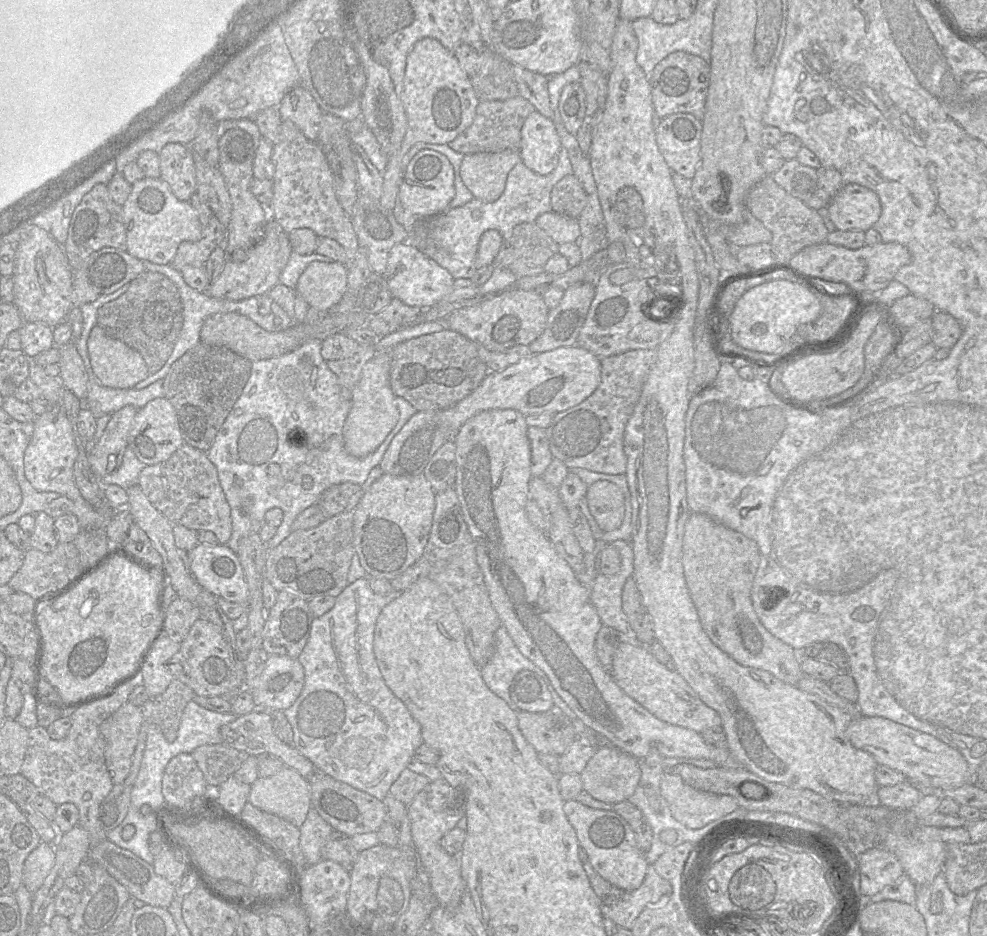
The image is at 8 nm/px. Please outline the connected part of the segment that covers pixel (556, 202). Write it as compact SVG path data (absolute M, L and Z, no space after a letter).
M573 174L562 178L552 189L551 207L556 213L578 218L586 204L586 192Z

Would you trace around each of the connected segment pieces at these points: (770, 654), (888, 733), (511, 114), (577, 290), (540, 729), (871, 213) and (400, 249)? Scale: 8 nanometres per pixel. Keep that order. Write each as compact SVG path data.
M691 513L685 525L682 563L691 599L701 625L712 642L739 664L767 671L785 683L797 685L806 675L801 669L800 655L762 625L752 606L751 588L760 563L760 552L756 542L705 514Z
M854 716L846 737L857 749L870 753L878 765L904 774L906 781L925 789L945 791L969 784L968 765L963 755L937 738L883 717Z
M520 95L503 101L480 101L471 126L448 145L454 151L465 155L481 152L496 153L505 150L520 153L522 127L526 118L535 110L533 104Z
M588 282L572 285L567 288L560 303L549 311L545 330L529 345L533 354L547 352L559 347L576 345L595 293L595 285Z
M560 710L520 712L517 718L519 730L537 753L561 756L577 739L571 719Z
M845 183L825 209L825 215L840 231L872 228L881 215L878 195L856 183Z
M409 241L395 244L390 250L384 278L392 297L409 306L426 309L440 302L452 289L454 278L437 262L429 258Z

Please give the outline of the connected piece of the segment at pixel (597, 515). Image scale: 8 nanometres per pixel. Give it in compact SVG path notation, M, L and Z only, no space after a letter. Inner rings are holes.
M601 480L589 485L585 499L589 511L603 532L618 529L625 514L624 496L620 488Z

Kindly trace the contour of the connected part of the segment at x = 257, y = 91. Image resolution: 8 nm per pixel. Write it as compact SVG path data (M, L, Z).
M275 21L252 44L227 63L220 72L213 76L180 109L167 116L144 137L123 152L116 160L116 171L123 173L125 166L131 162L136 162L140 154L144 151L151 150L159 154L168 143L179 143L190 146L199 131L200 119L204 112L208 112L217 122L239 119L253 120L259 112L267 108L278 108L286 93L297 84L300 84L297 67L286 45L281 26L278 21Z

